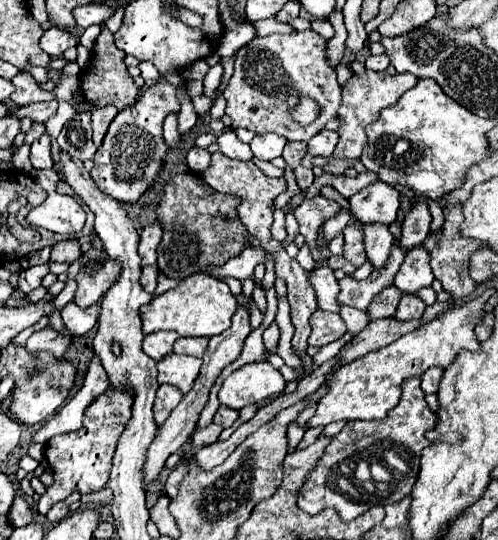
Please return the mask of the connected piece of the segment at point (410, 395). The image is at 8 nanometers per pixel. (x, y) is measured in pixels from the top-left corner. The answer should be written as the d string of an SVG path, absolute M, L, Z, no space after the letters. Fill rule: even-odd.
M405 378L403 394L397 408L389 410L389 414L383 420L347 422L345 428L331 438L321 460L309 472L305 484L299 488L297 506L307 514L319 514L323 508L335 506L343 520L353 520L375 504L387 506L405 498L407 494L411 494L411 488L417 480L421 450L429 444L425 432L429 432L435 426L435 422L437 420L425 402L425 394L421 392L419 378ZM359 456L373 466L371 470L375 474L377 470L383 470L383 478L379 478L381 482L351 482L353 470L349 466L349 460L359 460Z

